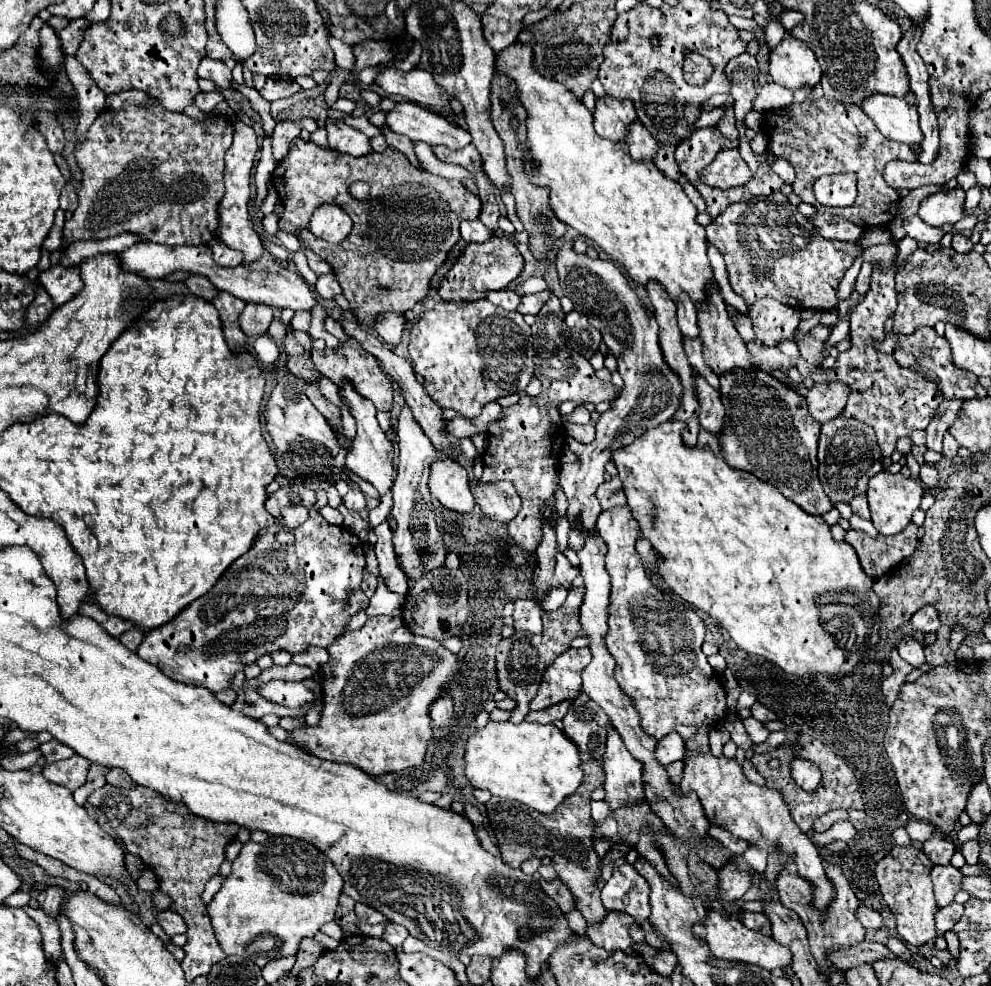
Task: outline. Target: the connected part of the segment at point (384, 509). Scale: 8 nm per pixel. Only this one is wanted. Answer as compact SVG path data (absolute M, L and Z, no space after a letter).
M388 492L381 498L380 504L374 508L374 510L370 510L370 514L368 514L368 520L370 520L370 526L374 528L374 526L378 526L378 524L382 524L386 518L388 518L388 514L390 514L393 499L392 492Z

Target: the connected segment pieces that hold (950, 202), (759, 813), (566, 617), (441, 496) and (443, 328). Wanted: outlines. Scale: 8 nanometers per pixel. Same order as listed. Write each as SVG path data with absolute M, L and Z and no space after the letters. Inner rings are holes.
M958 186L948 192L926 196L920 202L918 216L930 226L944 226L946 222L958 222L964 218L964 190Z
M710 752L684 754L682 762L684 762L684 772L682 772L682 780L680 780L680 790L684 790L684 794L694 790L698 794L706 814L710 818L714 818L716 826L732 832L734 836L748 840L750 844L754 844L758 848L764 848L764 850L770 850L774 844L780 844L786 852L786 860L788 860L788 856L794 854L796 864L798 864L798 874L802 874L802 878L812 882L814 906L826 908L830 904L834 890L832 890L832 882L828 878L824 878L822 856L816 850L814 842L798 828L798 824L794 822L794 818L792 818L786 802L782 800L782 794L778 794L778 790L770 790L766 786L752 784L742 774L742 766L738 764L738 760L726 758L724 754L722 756L714 756Z
M570 588L566 602L558 610L544 612L544 630L540 634L514 632L510 638L502 638L498 642L496 672L498 672L498 676L510 676L510 680L506 682L506 694L510 694L510 698L516 700L516 704L518 704L512 710L512 716L510 716L512 722L522 722L530 710L528 708L530 700L524 700L524 698L532 698L532 696L528 696L528 688L524 688L524 686L528 686L528 682L534 682L534 686L538 688L538 684L542 682L540 678L544 676L546 668L572 646L574 638L586 636L582 630L582 624L580 624L580 606L584 600L584 592L586 592L584 588ZM522 676L530 676L530 678L522 678Z
M440 458L432 466L430 492L438 502L458 514L468 514L474 508L474 496L468 486L468 472L452 458Z
M474 300L474 302L438 302L432 310L424 312L424 314L414 322L414 326L412 326L412 330L410 330L410 346L408 346L408 352L410 352L410 358L412 358L412 364L414 364L414 372L424 376L424 388L426 388L428 396L430 396L432 400L436 400L438 406L442 406L442 408L454 408L454 410L456 410L460 416L464 416L464 418L476 418L486 402L494 402L494 400L500 398L500 396L508 396L508 394L514 394L514 392L524 390L524 388L530 384L532 376L534 376L534 356L536 356L536 350L534 350L534 336L532 336L530 326L524 322L522 314L502 310L500 306L494 306L494 304L486 302L486 300Z

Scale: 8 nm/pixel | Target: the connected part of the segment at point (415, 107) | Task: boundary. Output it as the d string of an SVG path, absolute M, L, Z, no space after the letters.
M398 102L386 112L386 126L396 134L408 136L412 142L426 142L430 146L450 146L452 150L466 146L466 130L448 124L444 116L426 110L414 102Z

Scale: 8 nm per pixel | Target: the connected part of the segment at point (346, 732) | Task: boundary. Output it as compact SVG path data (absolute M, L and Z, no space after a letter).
M374 616L368 618L360 630L348 632L338 642L328 646L328 662L320 666L322 678L322 718L312 726L302 726L288 732L288 742L308 750L310 754L330 760L344 762L364 770L370 776L388 772L400 772L404 768L420 766L426 756L428 740L432 738L432 720L428 706L438 698L442 690L450 686L458 670L456 656L444 650L436 640L414 636L402 618Z

